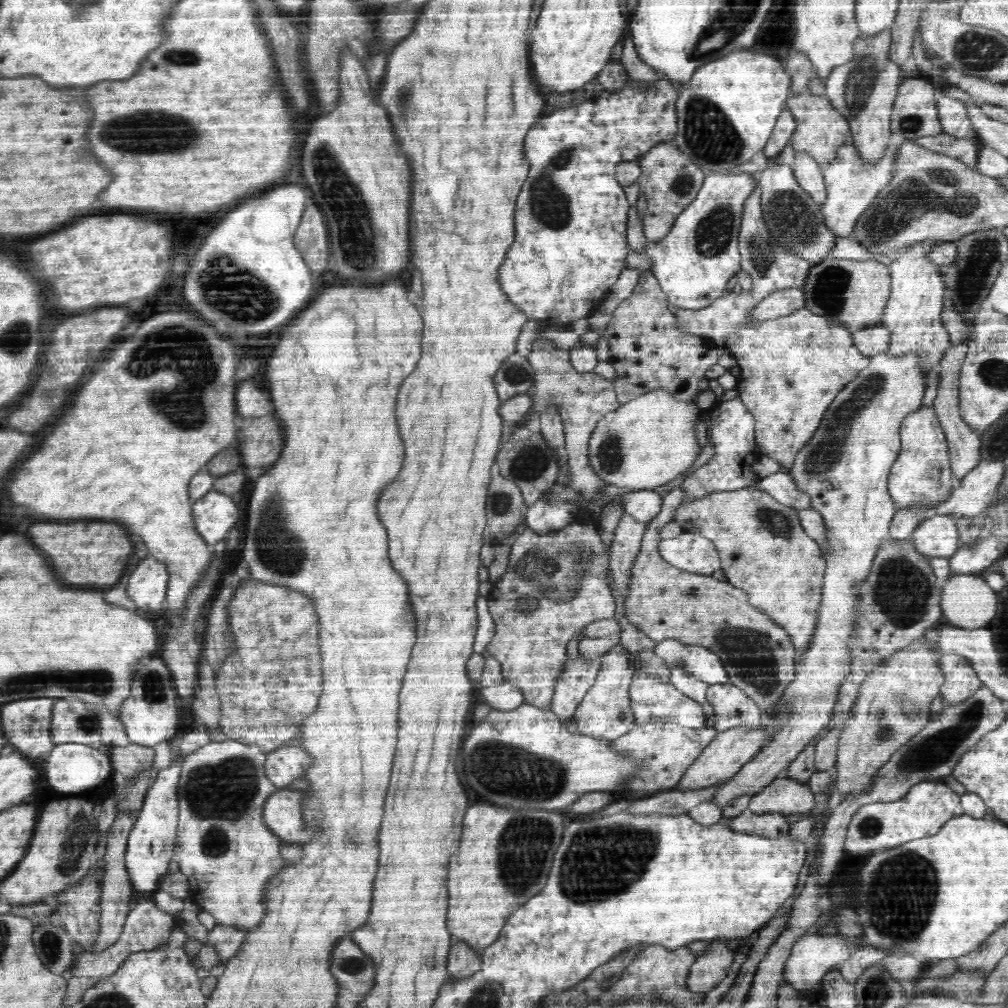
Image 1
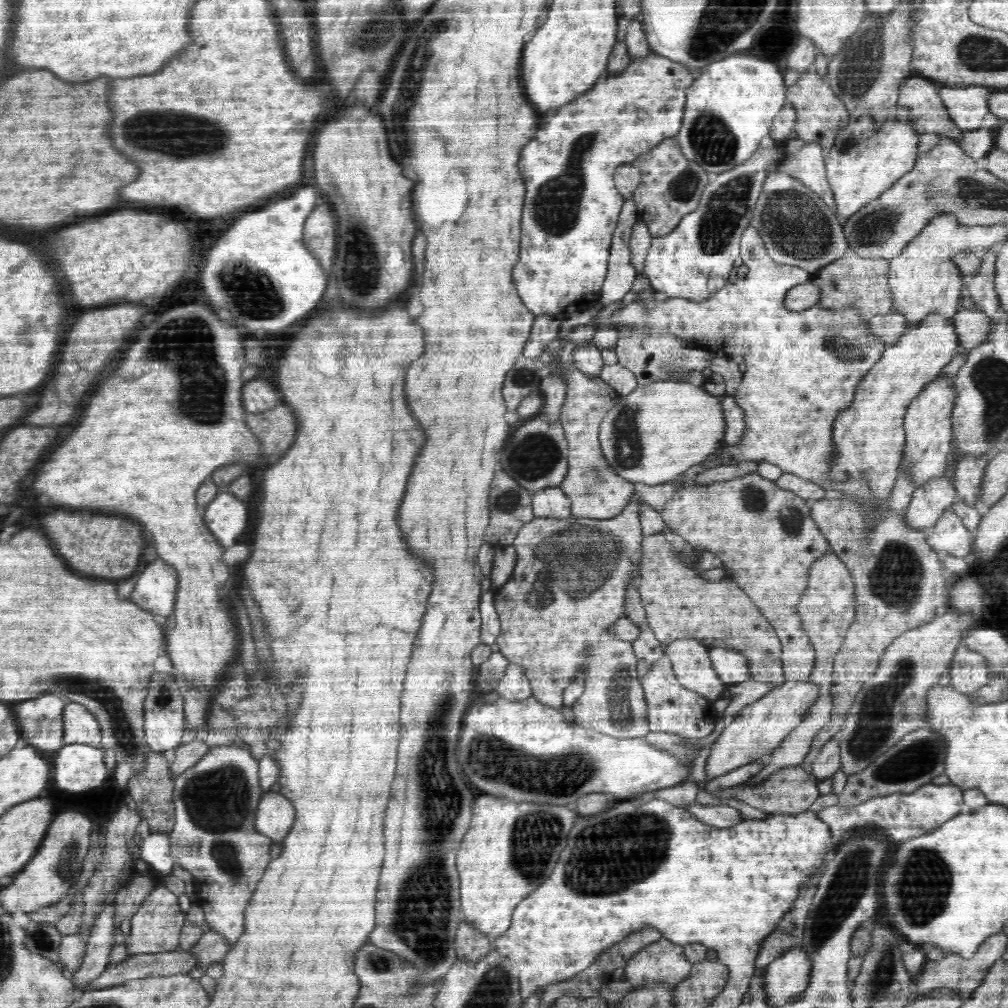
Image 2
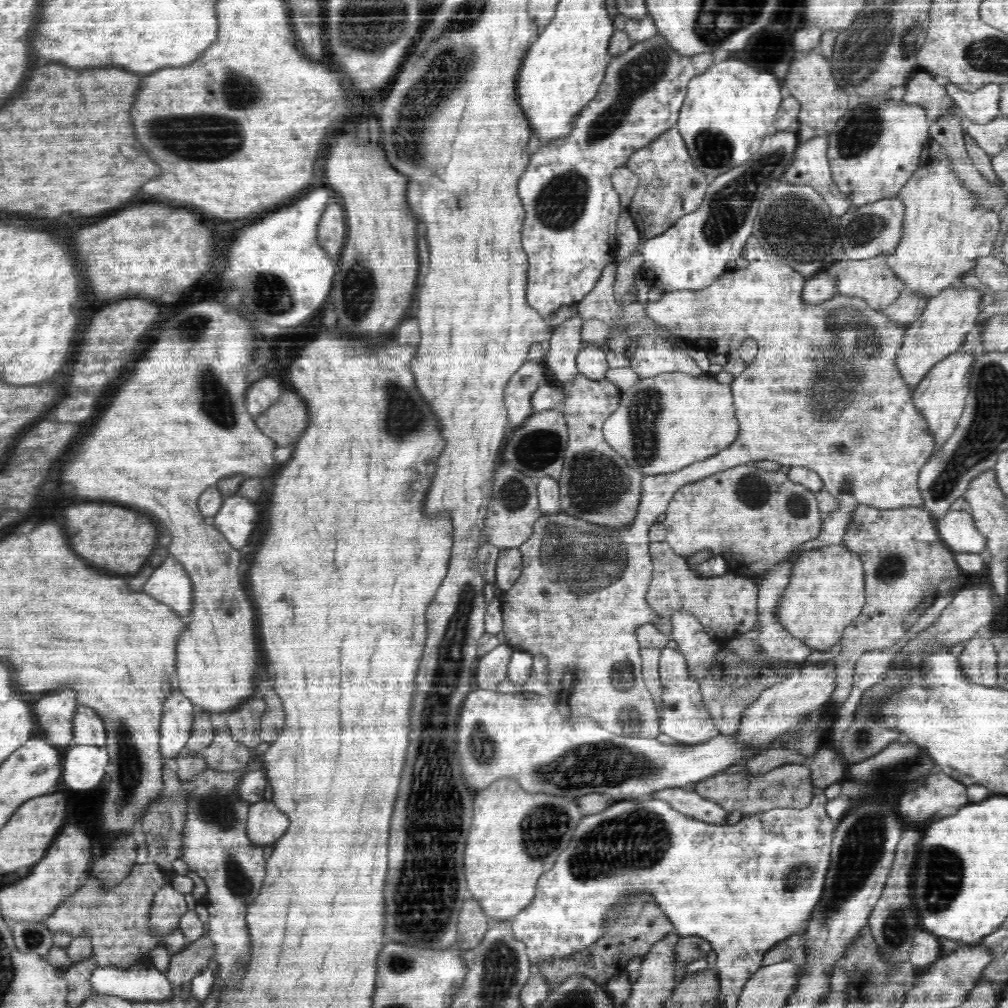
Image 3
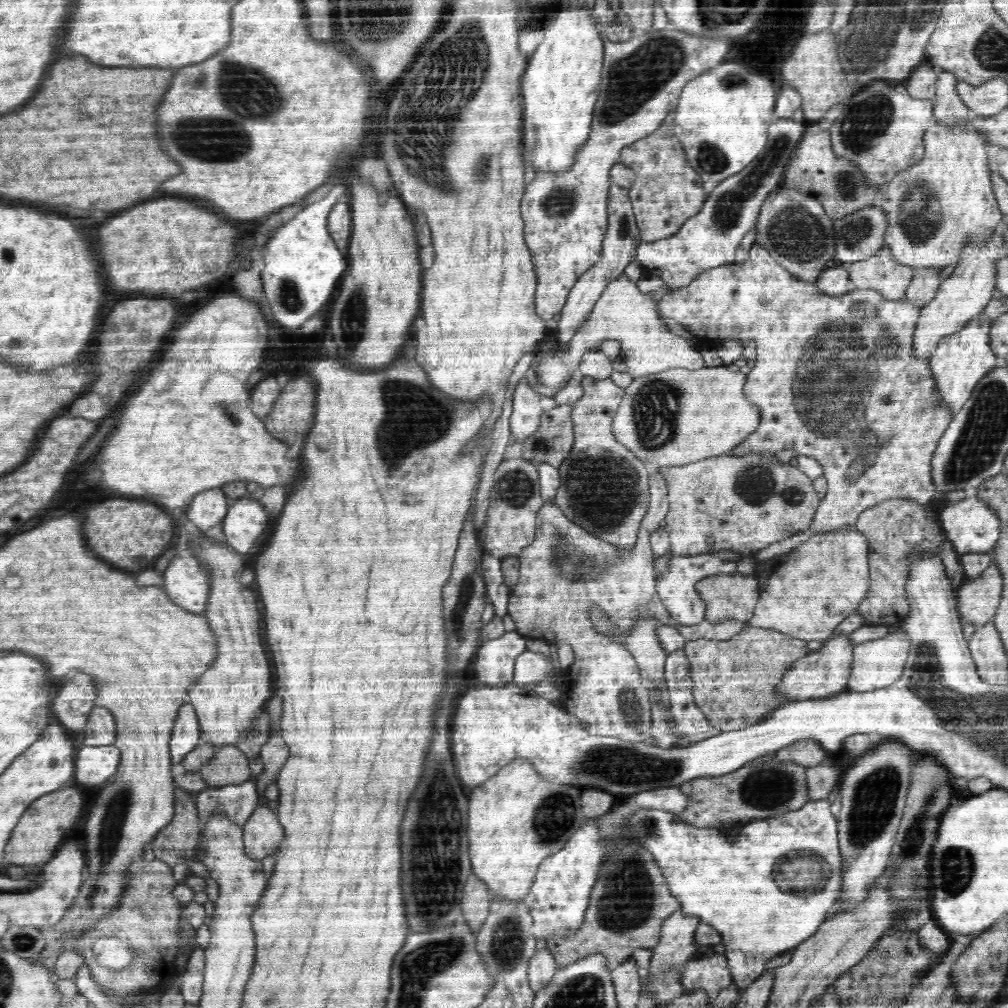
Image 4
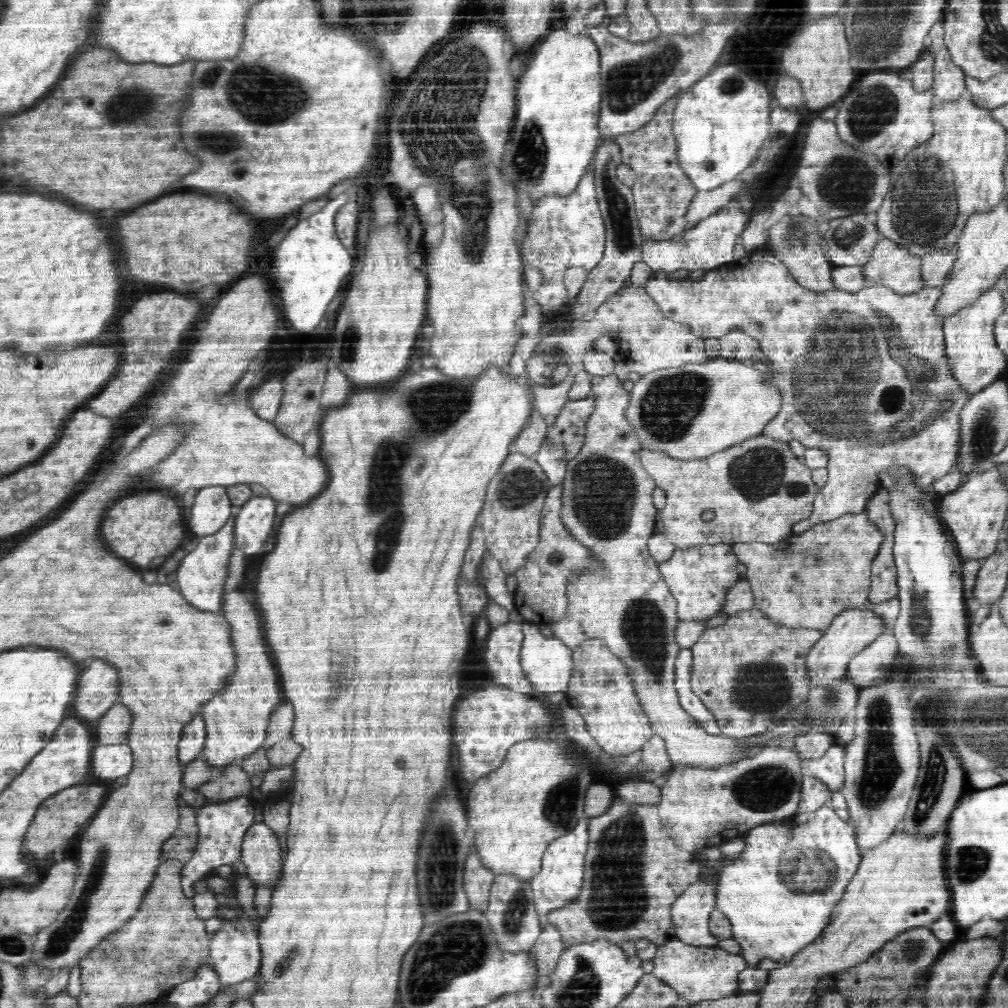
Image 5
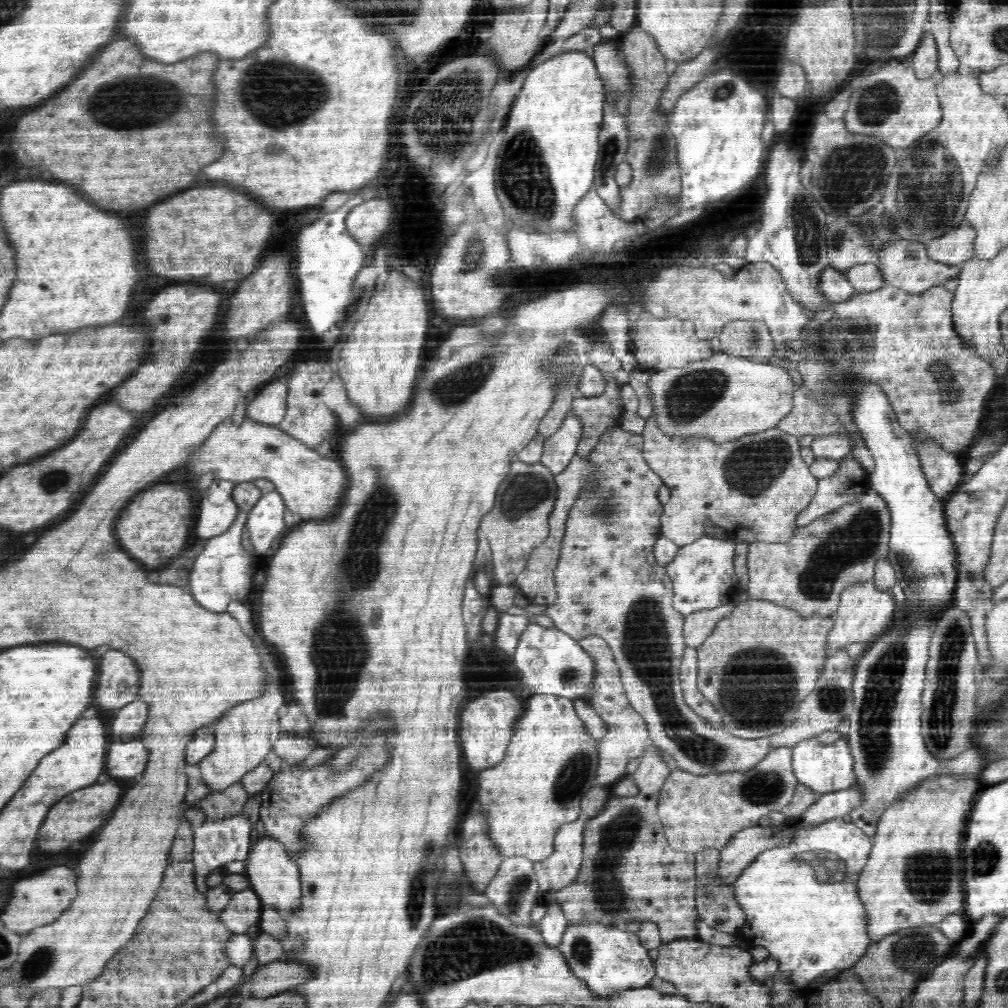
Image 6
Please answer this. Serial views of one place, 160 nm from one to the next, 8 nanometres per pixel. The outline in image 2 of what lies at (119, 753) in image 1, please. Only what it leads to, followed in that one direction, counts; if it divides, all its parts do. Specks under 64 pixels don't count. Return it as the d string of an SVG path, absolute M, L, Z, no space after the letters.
M150 751L147 754L146 767L139 775L130 775L127 784L127 793L129 800L136 806L141 819L148 821L149 831L160 831L168 833L172 830L175 823L175 804L173 801L174 783L170 778L170 767L168 761L162 755Z

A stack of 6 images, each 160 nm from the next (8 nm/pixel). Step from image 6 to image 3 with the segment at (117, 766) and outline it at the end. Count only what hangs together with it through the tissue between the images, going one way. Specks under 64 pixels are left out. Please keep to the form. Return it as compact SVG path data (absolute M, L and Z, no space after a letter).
M68 746L64 753L64 784L74 790L99 787L106 776L108 763L109 754L105 746Z

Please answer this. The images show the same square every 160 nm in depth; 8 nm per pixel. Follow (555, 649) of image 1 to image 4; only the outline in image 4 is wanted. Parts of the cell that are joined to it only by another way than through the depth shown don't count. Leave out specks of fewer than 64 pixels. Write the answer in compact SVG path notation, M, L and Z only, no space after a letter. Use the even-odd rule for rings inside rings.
M782 189L776 194L772 201L766 201L761 206L761 211L755 226L757 238L755 244L749 250L749 258L746 262L733 262L722 267L708 269L706 272L699 274L688 286L674 288L669 293L662 295L657 306L659 314L669 322L676 325L684 334L695 340L716 339L718 341L726 338L739 338L742 341L754 340L756 343L757 357L755 367L748 374L748 384L746 384L746 397L752 403L760 404L764 409L764 418L755 433L734 448L732 452L750 453L757 451L770 451L776 453L783 449L795 451L798 455L812 456L820 461L823 466L823 475L827 478L827 492L821 497L817 506L814 519L809 528L800 530L788 538L773 542L768 549L756 551L753 558L755 560L764 560L764 558L774 558L780 554L790 552L792 548L800 546L808 536L816 532L828 532L845 525L855 525L861 513L870 510L874 504L888 496L898 496L903 499L914 500L918 504L928 503L937 494L937 488L933 481L933 460L936 458L940 439L945 434L946 429L950 426L953 416L962 409L962 406L970 400L978 384L984 380L984 377L1002 365L1004 361L992 350L990 344L990 331L993 323L990 316L983 312L972 316L960 330L946 334L940 338L938 346L934 349L933 354L928 356L918 356L915 353L915 332L924 304L912 302L906 298L900 300L890 300L875 288L858 288L846 294L836 296L828 294L819 289L817 285L820 275L835 264L834 256L834 231L832 219L826 216L822 204L812 201L812 199L799 194L793 189ZM658 473L651 475L649 485L650 508L631 553L620 553L616 547L572 524L554 499L544 501L538 513L536 538L517 556L520 565L518 584L511 588L508 605L515 630L520 634L549 644L556 644L556 640L562 638L570 641L575 662L566 671L562 688L562 699L568 703L566 711L574 715L590 735L612 737L628 743L644 743L651 736L650 694L626 647L592 629L586 613L588 604L599 604L623 628L630 626L634 608L647 604L657 620L674 626L688 641L699 638L729 640L745 626L745 623L734 619L717 622L704 619L698 624L684 626L678 624L664 608L655 589L655 558L648 538L668 515L669 494L664 479Z

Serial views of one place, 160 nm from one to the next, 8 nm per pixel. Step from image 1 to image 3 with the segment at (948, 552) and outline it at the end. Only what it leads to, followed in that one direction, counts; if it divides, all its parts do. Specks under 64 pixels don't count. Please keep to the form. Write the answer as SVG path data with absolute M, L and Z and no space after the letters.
M949 510L937 520L939 537L955 553L985 554L987 537L976 529L970 512Z

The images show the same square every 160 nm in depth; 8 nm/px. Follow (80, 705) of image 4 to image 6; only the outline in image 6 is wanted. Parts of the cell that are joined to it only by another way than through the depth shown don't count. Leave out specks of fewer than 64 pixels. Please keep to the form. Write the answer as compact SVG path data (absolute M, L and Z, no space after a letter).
M112 648L102 658L102 674L96 692L100 708L122 708L140 696L142 672L136 662L122 650Z

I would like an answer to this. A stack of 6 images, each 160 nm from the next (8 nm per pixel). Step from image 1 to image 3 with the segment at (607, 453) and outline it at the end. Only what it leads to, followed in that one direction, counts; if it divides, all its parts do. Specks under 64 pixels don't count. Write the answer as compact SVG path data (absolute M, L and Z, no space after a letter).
M662 372L640 379L624 392L617 410L603 424L603 437L640 474L658 475L676 472L695 462L711 458L728 448L739 435L736 406L730 386L718 384L710 374L690 376L685 372Z

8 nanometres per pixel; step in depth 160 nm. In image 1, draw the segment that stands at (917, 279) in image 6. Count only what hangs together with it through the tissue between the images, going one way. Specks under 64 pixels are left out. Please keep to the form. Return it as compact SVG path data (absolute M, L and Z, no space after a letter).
M826 258L812 265L802 286L804 307L828 320L843 321L848 332L880 323L891 294L889 266L875 260Z

